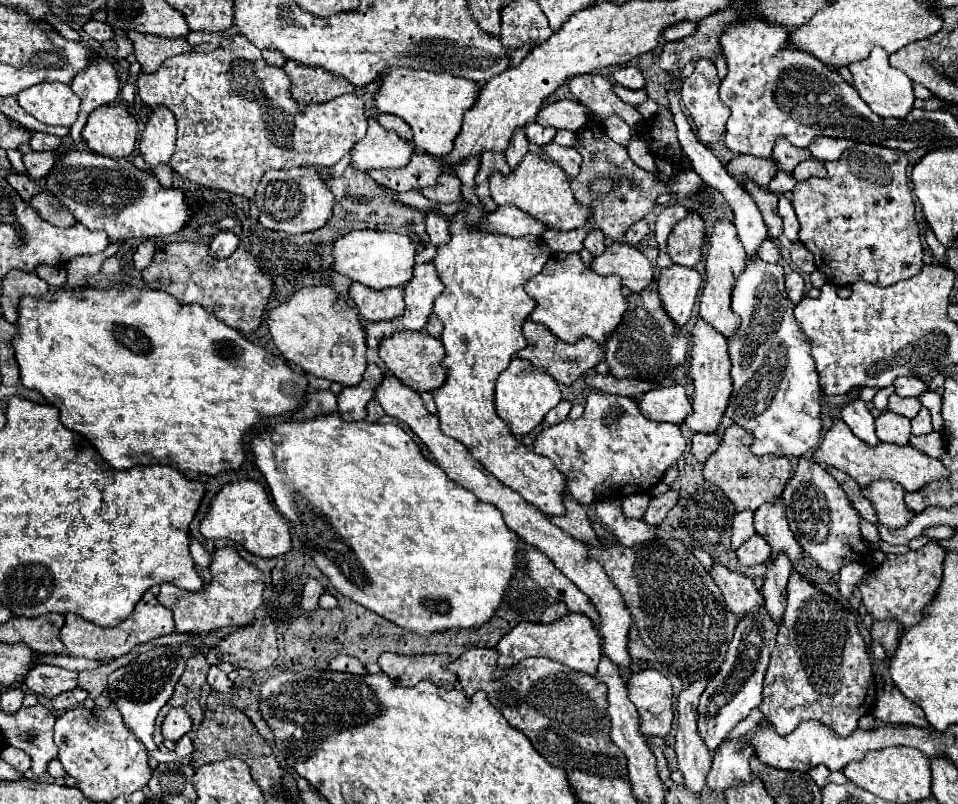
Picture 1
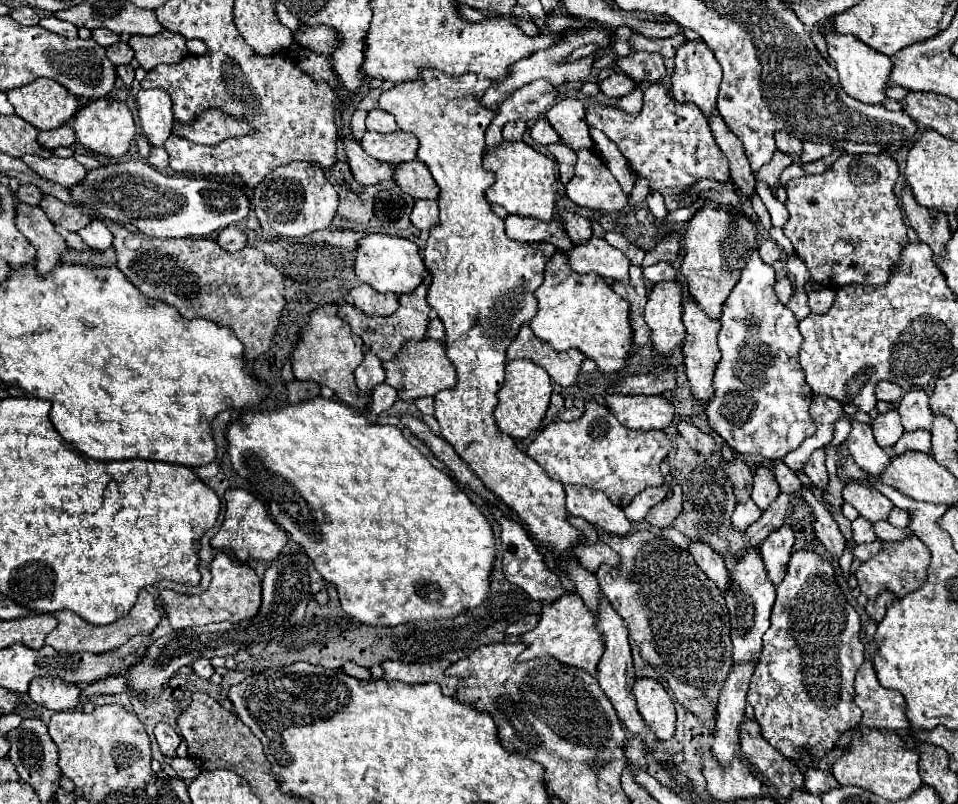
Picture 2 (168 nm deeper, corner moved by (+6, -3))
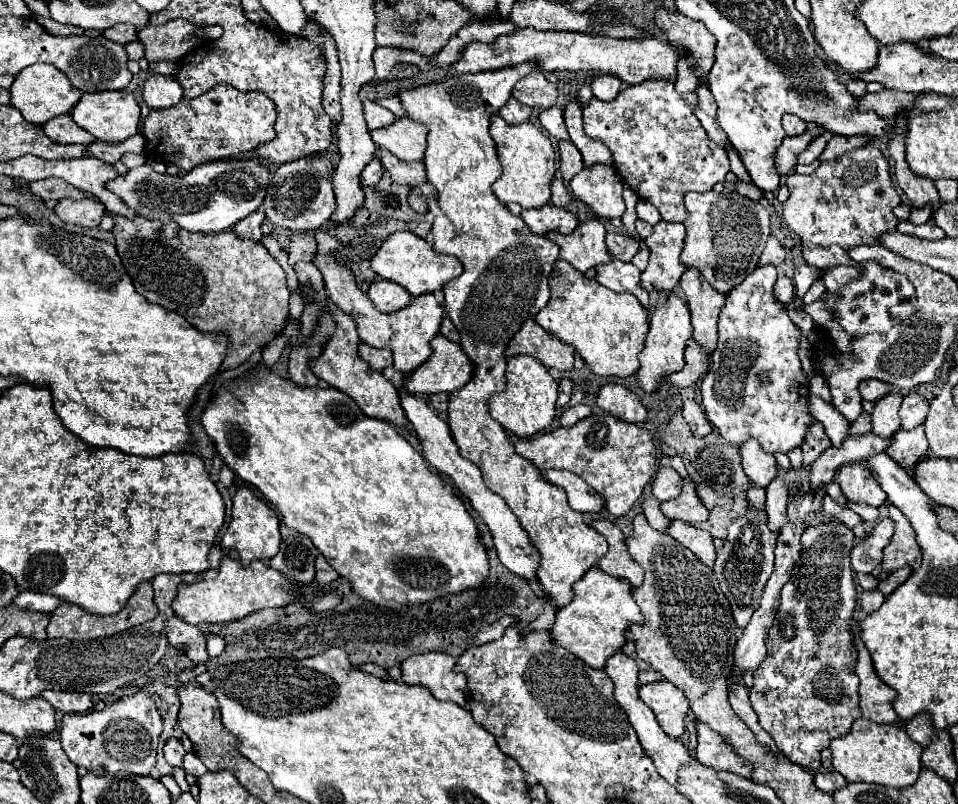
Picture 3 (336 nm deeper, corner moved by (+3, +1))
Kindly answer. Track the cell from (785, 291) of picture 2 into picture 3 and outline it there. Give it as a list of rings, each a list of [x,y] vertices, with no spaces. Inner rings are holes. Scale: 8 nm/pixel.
[[[781,276],[777,282],[775,282],[775,298],[783,304],[789,304],[793,302],[795,298],[795,288],[793,288],[793,282],[787,278],[787,276]]]

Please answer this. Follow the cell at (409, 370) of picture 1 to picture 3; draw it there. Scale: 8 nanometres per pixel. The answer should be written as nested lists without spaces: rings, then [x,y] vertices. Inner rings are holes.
[[[437,334],[431,340],[433,354],[419,368],[405,374],[405,388],[409,394],[435,394],[455,392],[463,388],[471,374],[473,364],[457,342]]]

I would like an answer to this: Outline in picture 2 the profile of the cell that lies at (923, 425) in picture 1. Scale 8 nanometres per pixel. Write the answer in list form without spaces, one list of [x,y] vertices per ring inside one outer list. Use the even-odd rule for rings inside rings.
[[[914,430],[904,432],[902,438],[892,446],[894,454],[900,456],[906,450],[918,450],[918,452],[930,452],[930,432],[928,430]]]

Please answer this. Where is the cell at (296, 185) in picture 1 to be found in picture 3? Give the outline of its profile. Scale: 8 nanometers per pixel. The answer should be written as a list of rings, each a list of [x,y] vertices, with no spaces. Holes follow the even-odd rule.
[[[311,156],[281,164],[271,174],[271,184],[267,186],[267,196],[263,202],[267,220],[279,228],[289,228],[293,232],[313,232],[325,226],[331,214],[337,210],[337,198],[333,192],[331,176],[333,166],[323,156]]]

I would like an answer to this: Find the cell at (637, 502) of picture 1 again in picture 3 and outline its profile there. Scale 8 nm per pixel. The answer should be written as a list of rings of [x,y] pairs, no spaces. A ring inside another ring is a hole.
[[[659,468],[655,482],[653,482],[653,496],[659,502],[667,502],[679,496],[679,484],[681,484],[681,476],[673,470],[673,468]]]

